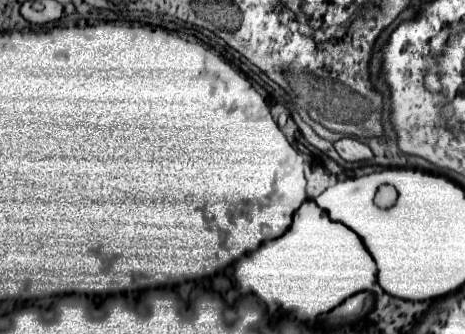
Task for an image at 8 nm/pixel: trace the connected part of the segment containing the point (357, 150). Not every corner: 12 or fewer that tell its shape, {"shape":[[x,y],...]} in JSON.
{"shape":[[343,137],[335,151],[345,161],[369,161],[373,151],[359,139]]}

